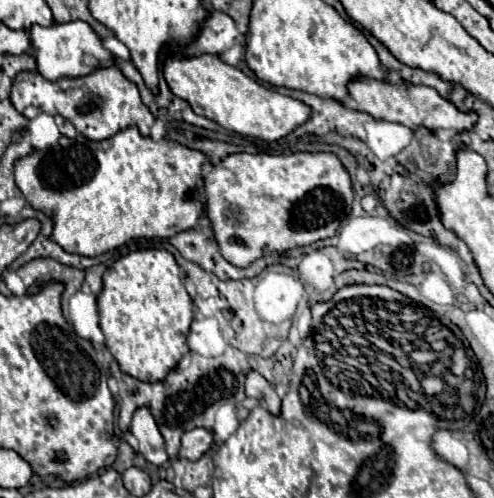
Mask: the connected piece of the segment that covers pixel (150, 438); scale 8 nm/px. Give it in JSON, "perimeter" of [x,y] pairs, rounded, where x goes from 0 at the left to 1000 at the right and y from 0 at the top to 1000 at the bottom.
{"perimeter":[[[281,819],[269,831],[269,847],[261,863],[277,880],[281,908],[298,928],[306,928],[310,936],[330,936],[342,924],[334,908],[334,884],[298,819]]]}

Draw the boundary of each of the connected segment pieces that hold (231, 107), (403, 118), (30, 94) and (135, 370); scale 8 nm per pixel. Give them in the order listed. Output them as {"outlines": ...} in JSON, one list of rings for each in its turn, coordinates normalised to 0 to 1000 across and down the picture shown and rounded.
{"outlines":[[[[411,108],[403,116],[346,112],[334,124],[330,149],[346,185],[379,201],[395,221],[395,229],[435,241],[460,261],[520,281],[536,285],[565,281],[585,265],[593,265],[597,257],[605,257],[609,249],[617,249],[617,241],[626,241],[630,233],[630,217],[621,209],[609,209],[605,201],[573,193],[549,177],[536,177],[520,161],[492,149],[484,137],[455,129],[443,112],[431,108]]],[[[719,157],[715,165],[706,165],[706,193],[723,205],[731,225],[743,225],[767,241],[816,249],[832,261],[864,257],[864,261],[881,265],[893,257],[909,257],[917,265],[937,265],[937,261],[953,261],[966,245],[962,225],[933,225],[917,205],[901,201],[897,193],[889,193],[889,185],[881,177],[868,177],[868,173],[828,173],[824,181],[812,181],[791,165],[771,165],[771,161],[751,161],[751,157]]],[[[237,133],[200,137],[188,149],[168,157],[172,173],[144,161],[115,161],[99,165],[75,145],[43,145],[22,181],[22,205],[51,237],[67,241],[79,229],[95,225],[103,233],[123,229],[128,237],[144,241],[160,269],[176,273],[180,281],[217,281],[221,273],[253,261],[261,253],[277,253],[285,273],[302,273],[302,261],[314,245],[302,217],[285,205],[277,173],[257,161]]],[[[298,498],[241,518],[209,550],[209,582],[196,594],[196,610],[200,610],[200,639],[204,639],[204,663],[213,671],[213,691],[253,751],[289,767],[330,763],[338,747],[350,743],[358,727],[383,707],[379,671],[383,671],[383,651],[391,643],[391,606],[374,582],[366,542],[346,506]]]]}

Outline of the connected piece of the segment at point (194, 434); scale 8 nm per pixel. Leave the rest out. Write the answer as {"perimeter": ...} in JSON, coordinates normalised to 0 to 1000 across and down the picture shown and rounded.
{"perimeter":[[[391,859],[370,871],[362,916],[379,924],[403,924],[435,888],[435,876],[419,859]]]}

